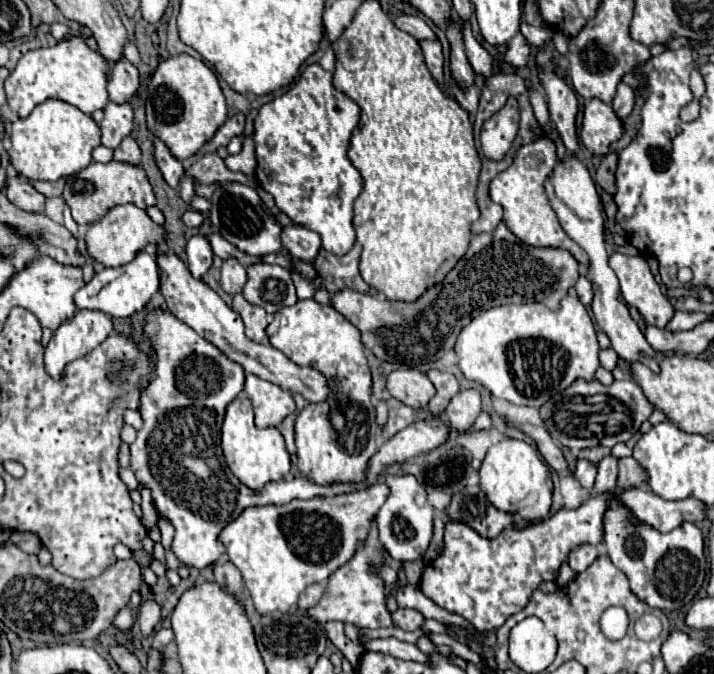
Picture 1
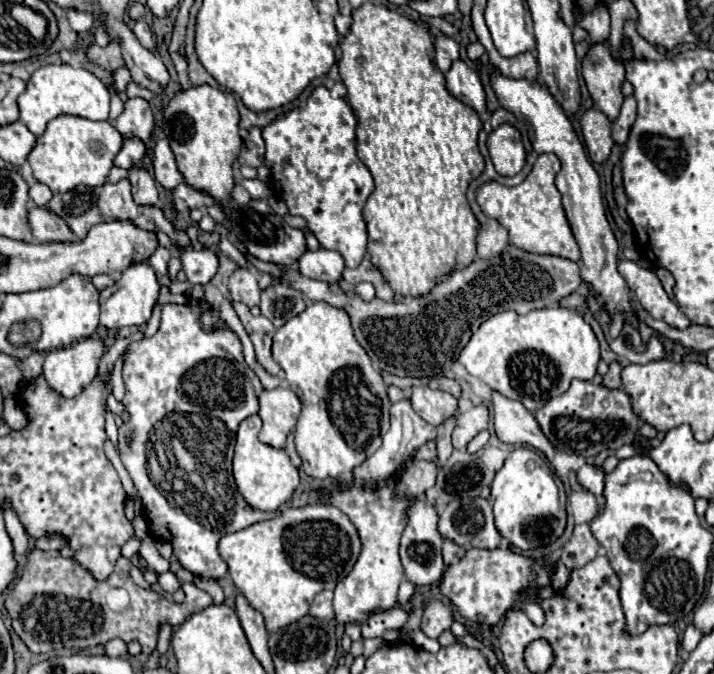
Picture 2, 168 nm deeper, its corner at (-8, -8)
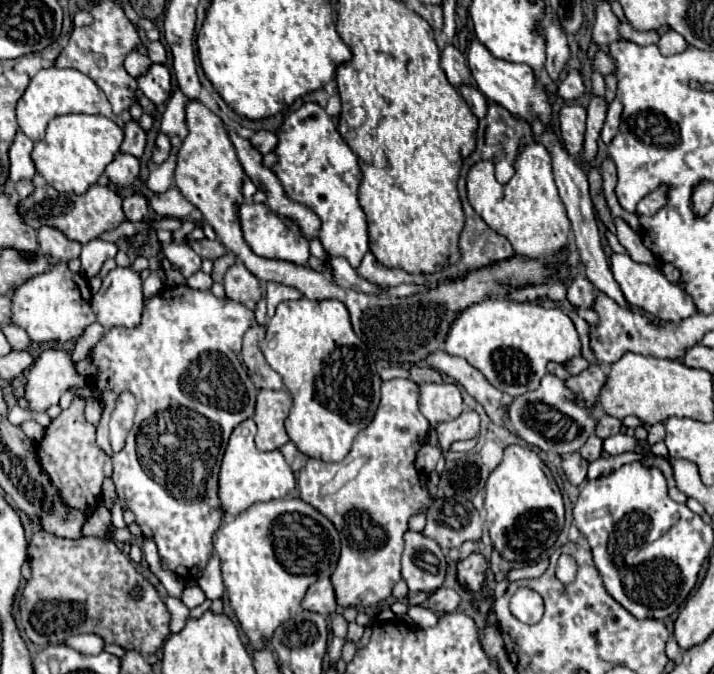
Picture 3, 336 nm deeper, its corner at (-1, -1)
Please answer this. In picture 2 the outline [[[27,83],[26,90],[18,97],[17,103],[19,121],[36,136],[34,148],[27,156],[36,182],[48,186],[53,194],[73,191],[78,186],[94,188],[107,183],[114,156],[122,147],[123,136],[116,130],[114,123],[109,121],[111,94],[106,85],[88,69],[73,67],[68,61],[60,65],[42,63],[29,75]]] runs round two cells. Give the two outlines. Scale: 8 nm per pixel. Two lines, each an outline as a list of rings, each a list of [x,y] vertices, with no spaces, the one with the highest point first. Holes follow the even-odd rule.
[[[68,61],[60,65],[42,63],[29,75],[26,90],[17,99],[19,121],[35,136],[44,133],[48,121],[63,114],[73,114],[92,121],[109,120],[110,93],[106,85],[94,73],[82,67],[73,67]]]
[[[73,114],[58,115],[48,121],[44,133],[36,136],[27,162],[36,182],[49,187],[53,194],[73,191],[75,187],[98,187],[107,183],[114,156],[120,151],[123,136],[109,120],[92,121]]]

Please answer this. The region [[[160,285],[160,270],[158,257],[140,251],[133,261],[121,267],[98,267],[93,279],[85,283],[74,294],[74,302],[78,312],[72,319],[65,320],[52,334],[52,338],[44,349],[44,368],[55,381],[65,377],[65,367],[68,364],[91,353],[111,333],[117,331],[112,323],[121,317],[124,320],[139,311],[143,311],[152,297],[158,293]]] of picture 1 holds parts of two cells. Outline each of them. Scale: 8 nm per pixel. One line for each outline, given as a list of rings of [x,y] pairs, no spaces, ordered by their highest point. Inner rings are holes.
[[[140,251],[133,261],[121,267],[98,267],[93,279],[85,283],[74,294],[74,302],[79,310],[98,310],[108,314],[114,320],[124,320],[139,311],[143,311],[152,297],[158,293],[160,270],[158,257]]]
[[[78,310],[72,319],[61,323],[44,349],[44,368],[48,375],[55,381],[64,379],[65,367],[68,364],[91,353],[100,343],[103,343],[104,339],[109,338],[111,333],[117,331],[117,327],[112,327],[112,323],[115,323],[113,318],[98,310]]]

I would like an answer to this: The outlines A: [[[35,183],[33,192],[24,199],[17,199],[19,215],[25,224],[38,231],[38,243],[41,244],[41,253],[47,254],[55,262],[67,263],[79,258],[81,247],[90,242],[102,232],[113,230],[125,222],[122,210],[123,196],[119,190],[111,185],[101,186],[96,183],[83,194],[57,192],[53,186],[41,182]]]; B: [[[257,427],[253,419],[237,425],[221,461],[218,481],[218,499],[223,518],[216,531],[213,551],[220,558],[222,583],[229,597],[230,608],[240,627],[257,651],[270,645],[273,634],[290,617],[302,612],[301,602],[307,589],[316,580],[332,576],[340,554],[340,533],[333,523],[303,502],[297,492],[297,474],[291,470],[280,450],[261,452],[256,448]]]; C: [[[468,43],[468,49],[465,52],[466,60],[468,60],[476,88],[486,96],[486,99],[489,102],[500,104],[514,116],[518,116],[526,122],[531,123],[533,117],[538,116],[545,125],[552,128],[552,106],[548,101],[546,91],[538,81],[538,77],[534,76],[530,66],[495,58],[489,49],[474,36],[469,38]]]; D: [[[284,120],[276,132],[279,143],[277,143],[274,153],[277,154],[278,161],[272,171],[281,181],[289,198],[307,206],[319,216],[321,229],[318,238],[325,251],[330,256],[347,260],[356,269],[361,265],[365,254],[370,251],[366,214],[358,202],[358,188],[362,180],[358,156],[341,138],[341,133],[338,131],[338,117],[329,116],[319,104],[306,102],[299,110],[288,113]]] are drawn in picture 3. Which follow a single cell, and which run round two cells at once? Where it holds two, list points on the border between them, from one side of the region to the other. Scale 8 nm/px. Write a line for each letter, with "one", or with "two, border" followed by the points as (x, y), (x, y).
A: two, border (39, 231), (44, 226), (55, 227), (69, 239), (76, 240), (81, 245)
B: two, border (293, 495), (255, 502), (242, 511), (225, 518)
C: one
D: one

